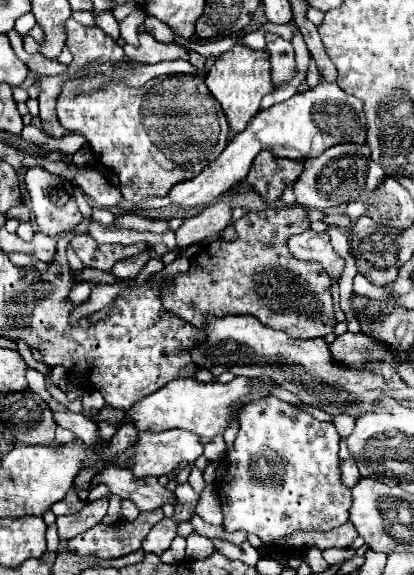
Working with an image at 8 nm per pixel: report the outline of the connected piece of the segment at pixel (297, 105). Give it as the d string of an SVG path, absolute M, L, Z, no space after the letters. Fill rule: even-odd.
M318 82L308 92L296 92L290 100L276 104L264 112L258 112L246 126L244 132L238 132L224 152L204 168L198 176L184 184L176 184L168 198L176 206L198 206L214 202L218 196L226 194L234 186L238 186L250 172L254 158L262 150L276 150L276 158L290 158L290 160L304 160L314 158L324 152L328 146L354 142L366 142L366 118L362 110L362 100L346 94L336 82Z

